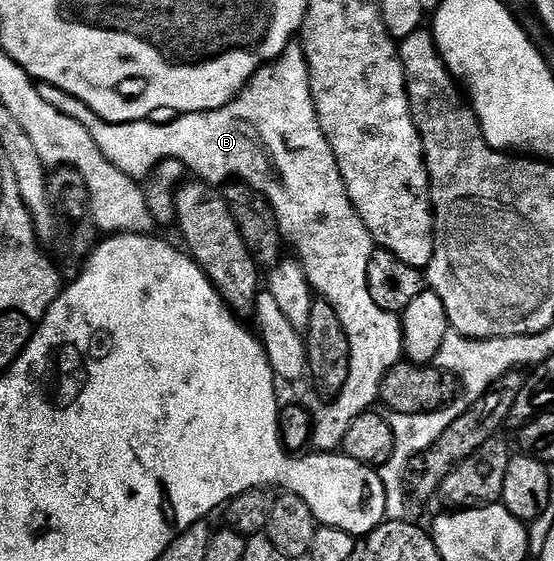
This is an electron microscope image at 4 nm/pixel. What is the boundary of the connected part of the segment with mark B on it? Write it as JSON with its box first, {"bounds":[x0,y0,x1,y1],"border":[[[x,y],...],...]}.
{"bounds":[40,39,404,453],"border":[[[293,39],[280,57],[257,70],[248,80],[247,87],[240,92],[240,96],[226,103],[226,107],[218,107],[209,113],[185,113],[172,119],[169,125],[155,125],[157,122],[152,119],[115,125],[94,115],[94,111],[90,111],[86,103],[74,99],[74,95],[66,95],[66,91],[58,87],[41,84],[40,94],[42,99],[46,99],[46,103],[50,103],[50,107],[58,107],[58,111],[78,119],[78,123],[82,123],[82,127],[90,131],[94,143],[98,143],[102,155],[126,175],[137,179],[147,178],[149,171],[157,163],[173,157],[184,164],[189,174],[207,181],[213,187],[239,179],[264,194],[276,213],[280,233],[290,249],[296,252],[293,253],[295,260],[304,269],[308,284],[323,300],[332,304],[334,311],[338,311],[338,319],[342,319],[342,327],[350,343],[350,375],[346,383],[331,398],[332,406],[329,409],[311,410],[311,448],[317,453],[337,452],[343,446],[346,431],[350,431],[350,423],[354,423],[358,415],[369,412],[375,406],[372,404],[380,401],[384,376],[394,366],[401,364],[404,357],[404,326],[397,314],[382,311],[382,307],[378,307],[378,303],[370,299],[366,267],[370,263],[374,242],[366,223],[362,223],[358,211],[352,206],[334,151],[326,135],[320,131],[320,117],[312,102],[310,71],[304,46],[299,40]]]}

